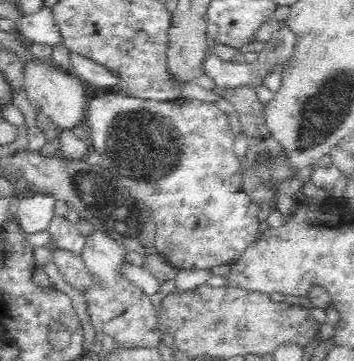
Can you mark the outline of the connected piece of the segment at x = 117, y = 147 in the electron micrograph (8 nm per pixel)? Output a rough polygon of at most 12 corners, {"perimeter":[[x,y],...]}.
{"perimeter":[[92,98],[87,142],[177,270],[259,233],[215,102]]}

